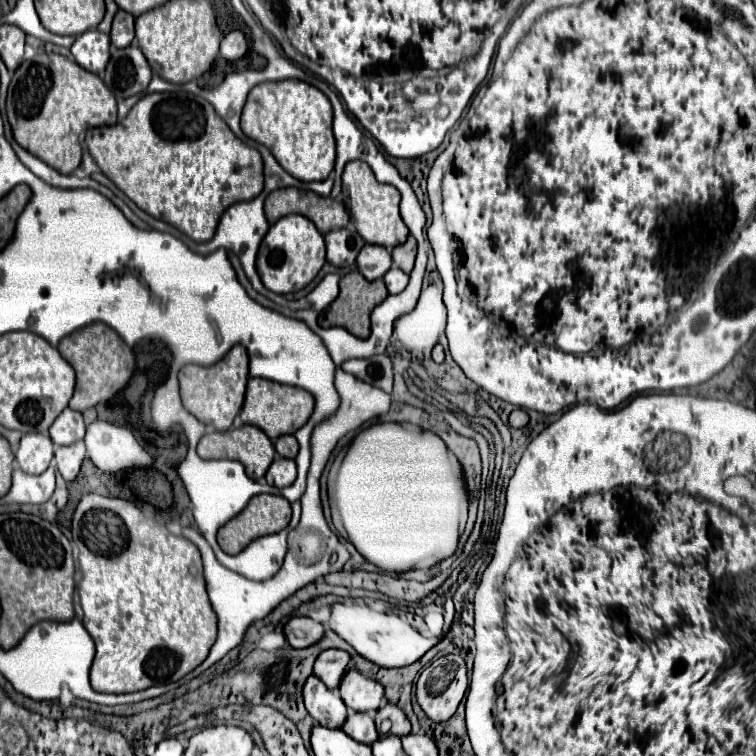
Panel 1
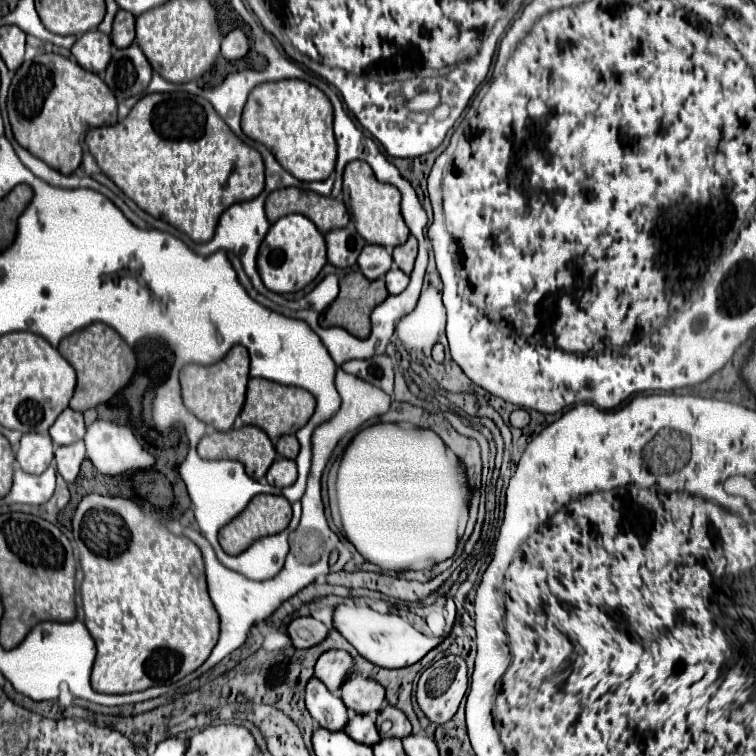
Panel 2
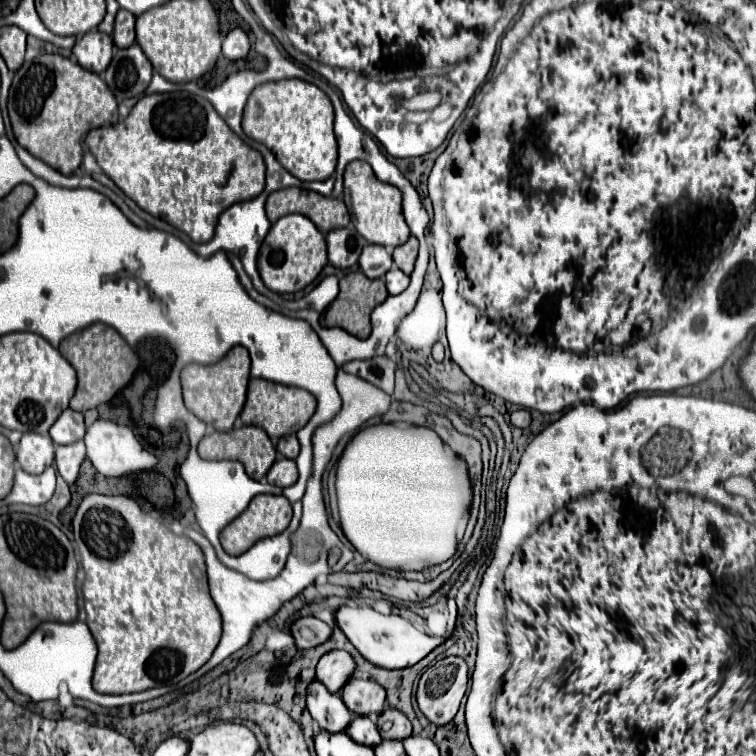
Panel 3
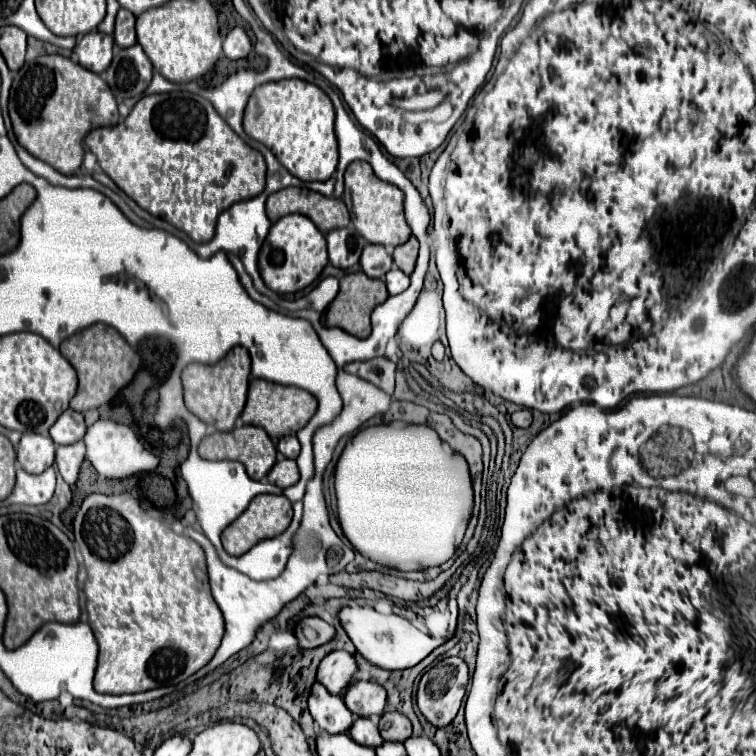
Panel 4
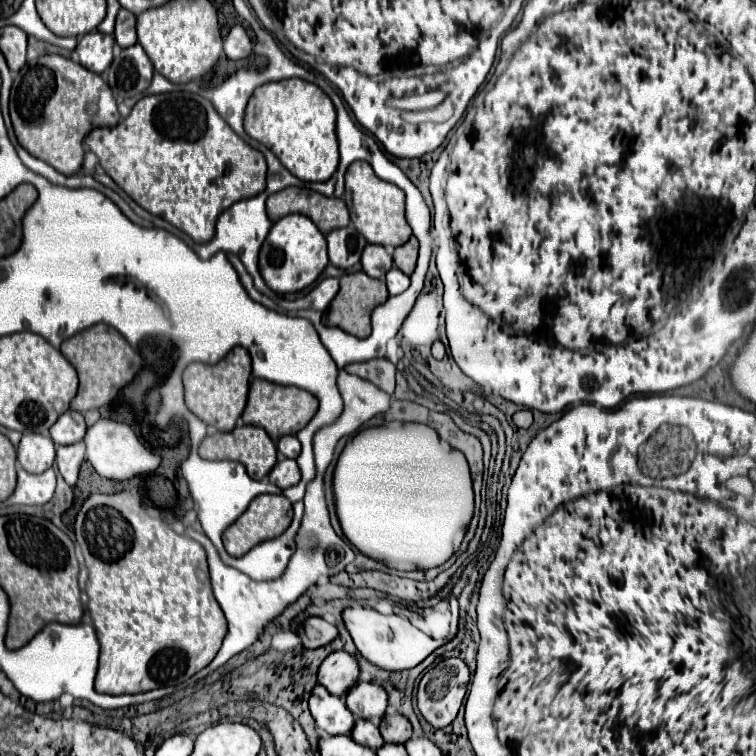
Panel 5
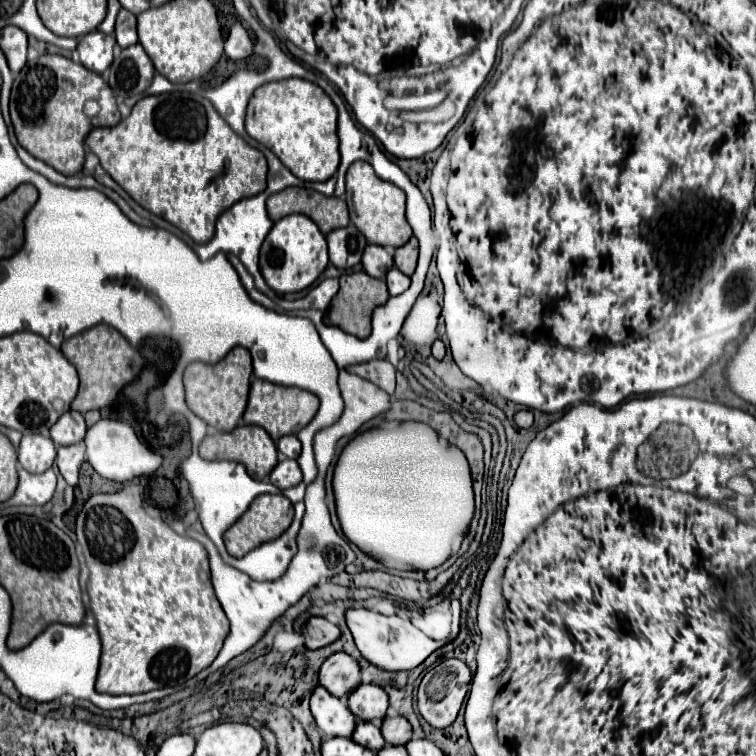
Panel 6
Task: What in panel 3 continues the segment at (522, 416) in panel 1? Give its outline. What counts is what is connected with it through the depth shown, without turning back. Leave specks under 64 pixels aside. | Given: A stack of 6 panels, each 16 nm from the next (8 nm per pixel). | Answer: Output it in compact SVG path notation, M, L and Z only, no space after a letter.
M514 410L510 414L510 424L516 428L526 428L530 424L530 412L528 410Z

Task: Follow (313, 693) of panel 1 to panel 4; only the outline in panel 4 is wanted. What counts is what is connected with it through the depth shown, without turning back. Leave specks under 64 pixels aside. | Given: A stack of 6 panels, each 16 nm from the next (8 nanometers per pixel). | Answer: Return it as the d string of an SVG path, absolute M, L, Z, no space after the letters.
M320 682L310 686L308 694L308 710L316 720L318 728L328 734L344 734L348 732L354 716L348 712L342 696L328 692Z

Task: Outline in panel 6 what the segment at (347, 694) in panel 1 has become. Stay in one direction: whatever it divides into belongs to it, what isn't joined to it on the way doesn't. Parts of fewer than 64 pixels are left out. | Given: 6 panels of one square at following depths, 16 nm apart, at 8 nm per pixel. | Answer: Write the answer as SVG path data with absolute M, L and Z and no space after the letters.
M358 684L346 698L350 712L360 720L382 720L388 708L388 696L384 688L376 684Z

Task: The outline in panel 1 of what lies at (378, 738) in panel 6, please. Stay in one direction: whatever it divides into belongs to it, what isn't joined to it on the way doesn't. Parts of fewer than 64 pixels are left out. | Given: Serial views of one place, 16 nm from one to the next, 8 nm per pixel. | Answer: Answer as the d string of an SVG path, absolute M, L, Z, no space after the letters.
M366 712L350 714L348 720L344 720L344 724L342 724L342 732L346 732L350 738L354 738L356 742L362 742L362 744L372 744L374 740L378 740L374 720Z

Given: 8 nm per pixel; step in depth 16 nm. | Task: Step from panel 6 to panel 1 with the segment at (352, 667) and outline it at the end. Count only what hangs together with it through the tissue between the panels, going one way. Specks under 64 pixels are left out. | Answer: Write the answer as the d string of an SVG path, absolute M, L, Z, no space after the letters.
M324 650L316 658L314 676L318 676L328 688L338 688L342 674L350 666L350 656L344 650Z

